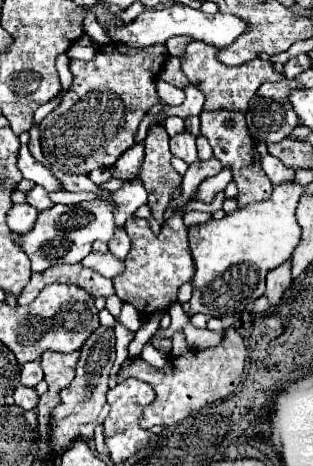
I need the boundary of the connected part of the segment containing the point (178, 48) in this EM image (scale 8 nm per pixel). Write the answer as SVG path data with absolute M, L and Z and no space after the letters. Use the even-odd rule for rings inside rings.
M173 36L165 46L167 46L167 50L169 50L171 56L183 58L183 56L185 56L185 46L187 46L189 42L193 42L191 36Z

